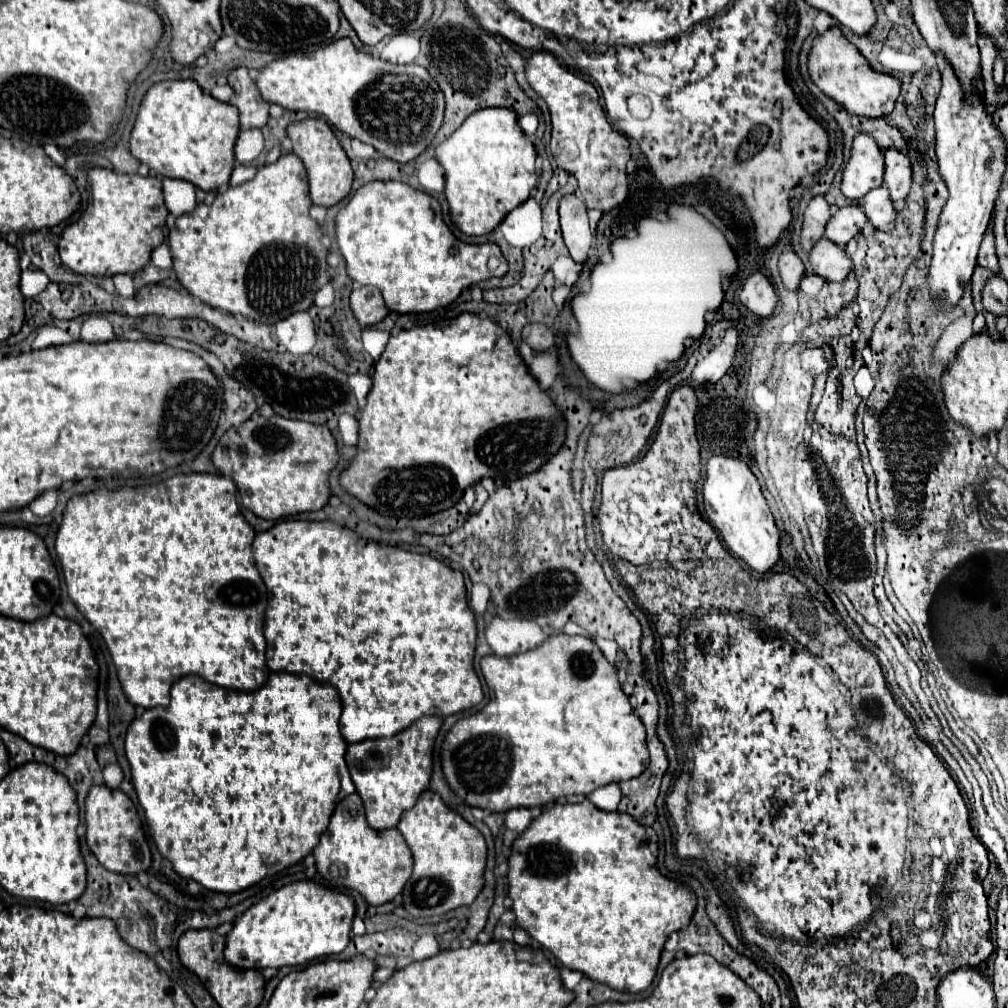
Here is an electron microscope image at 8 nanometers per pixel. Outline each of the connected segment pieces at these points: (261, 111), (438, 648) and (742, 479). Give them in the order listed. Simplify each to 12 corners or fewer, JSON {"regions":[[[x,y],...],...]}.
{"regions":[[[248,68],[228,76],[230,104],[240,128],[262,128],[270,104],[260,96]],[[336,522],[254,540],[266,664],[348,744],[482,702],[462,572]],[[712,456],[704,514],[758,574],[780,532],[748,464]]]}

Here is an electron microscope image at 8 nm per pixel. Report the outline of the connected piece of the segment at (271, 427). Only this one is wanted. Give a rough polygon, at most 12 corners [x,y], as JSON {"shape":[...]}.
{"shape":[[252,416],[212,462],[264,520],[320,510],[326,426]]}

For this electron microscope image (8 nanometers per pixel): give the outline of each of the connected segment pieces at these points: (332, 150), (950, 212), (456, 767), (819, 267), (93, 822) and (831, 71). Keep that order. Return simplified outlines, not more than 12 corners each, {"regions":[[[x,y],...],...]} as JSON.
{"regions":[[[322,118],[288,126],[310,198],[334,206],[352,188],[350,160]],[[948,62],[934,122],[950,190],[928,284],[950,310],[976,268],[1006,168],[978,88]],[[586,636],[480,662],[442,772],[470,806],[636,778],[646,730]],[[828,238],[814,244],[810,264],[818,276],[842,282],[852,260]],[[94,786],[86,842],[112,872],[138,874],[152,852],[134,802]],[[838,26],[814,38],[814,84],[848,112],[888,116],[902,88]]]}

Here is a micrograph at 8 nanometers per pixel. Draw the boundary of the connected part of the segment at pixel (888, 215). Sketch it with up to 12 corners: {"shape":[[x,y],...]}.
{"shape":[[886,186],[870,190],[862,200],[872,226],[890,232],[896,208]]}

